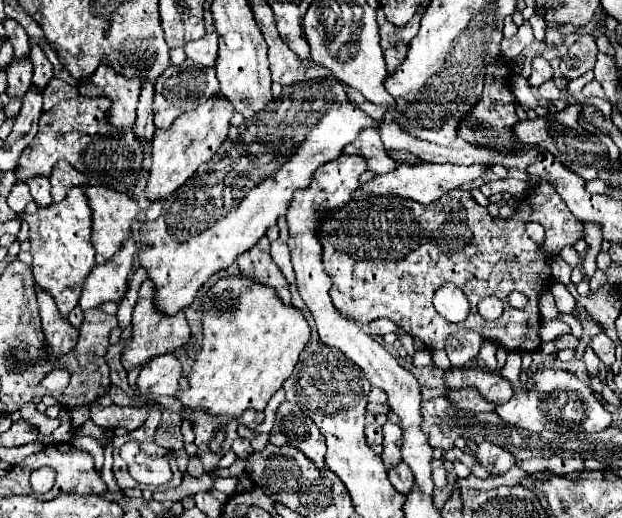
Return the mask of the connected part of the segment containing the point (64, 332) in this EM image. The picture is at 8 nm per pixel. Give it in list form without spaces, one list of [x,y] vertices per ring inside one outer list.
[[[37,290],[37,302],[47,348],[53,352],[53,356],[67,354],[77,344],[79,330],[65,316],[61,316],[51,294],[45,294],[45,290]]]

